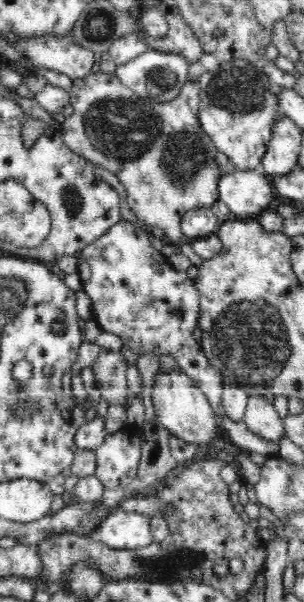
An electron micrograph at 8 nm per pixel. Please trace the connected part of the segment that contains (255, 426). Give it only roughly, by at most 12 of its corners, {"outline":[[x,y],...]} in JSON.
{"outline":[[250,396],[242,421],[275,445],[287,437],[274,404]]}

